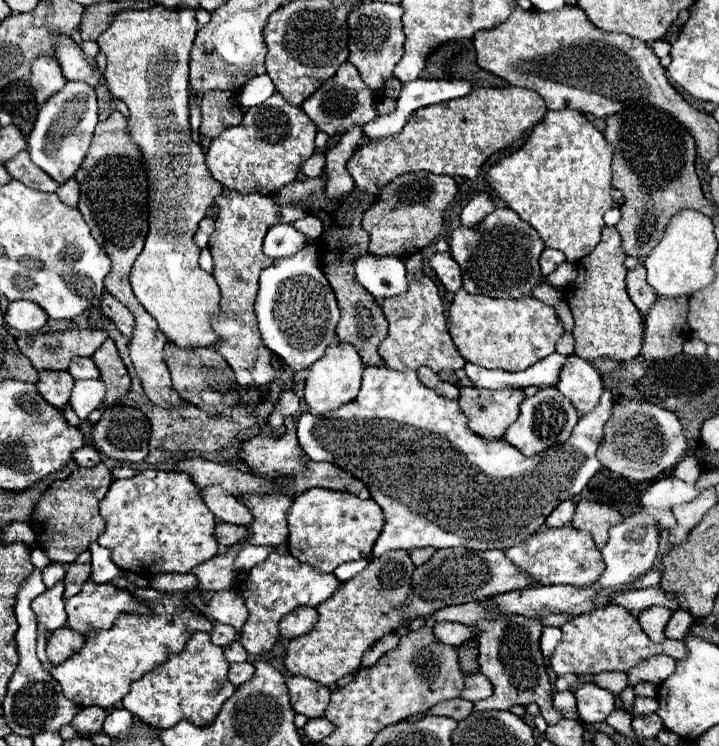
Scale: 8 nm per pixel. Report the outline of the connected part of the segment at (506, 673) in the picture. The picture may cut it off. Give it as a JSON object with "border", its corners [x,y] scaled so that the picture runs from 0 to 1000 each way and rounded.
{"border":[[[702,823],[686,831],[663,831],[661,842],[666,845],[666,893],[686,917],[686,933],[658,941],[658,952],[708,952],[716,944],[730,946],[744,941],[761,971],[775,971],[783,960],[766,946],[766,917],[750,869],[752,831]]]}

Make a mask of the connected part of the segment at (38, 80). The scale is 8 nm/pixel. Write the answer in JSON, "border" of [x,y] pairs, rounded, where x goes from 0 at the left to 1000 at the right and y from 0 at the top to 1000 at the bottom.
{"border":[[[54,75],[43,86],[43,107],[40,110],[49,123],[51,139],[57,142],[63,134],[68,134],[68,129],[85,123],[85,118],[90,115],[93,107],[88,105],[85,91],[76,78]]]}

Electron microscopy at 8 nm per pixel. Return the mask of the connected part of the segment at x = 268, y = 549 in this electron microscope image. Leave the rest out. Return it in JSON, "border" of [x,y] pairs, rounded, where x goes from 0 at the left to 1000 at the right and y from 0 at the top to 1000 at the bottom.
{"border":[[[341,732],[330,745],[330,769],[344,767],[355,756],[366,753],[380,737],[399,740],[399,732]]]}

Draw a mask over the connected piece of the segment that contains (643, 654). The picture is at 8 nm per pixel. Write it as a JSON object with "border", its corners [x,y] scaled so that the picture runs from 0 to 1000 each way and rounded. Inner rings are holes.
{"border":[[[839,812],[828,815],[819,823],[797,826],[789,836],[780,839],[783,845],[783,858],[766,877],[764,887],[766,895],[772,898],[775,906],[783,906],[789,901],[794,903],[833,903],[844,898],[858,898],[858,901],[875,901],[883,890],[889,890],[897,882],[905,882],[911,877],[928,877],[936,879],[939,885],[947,885],[955,879],[955,869],[950,858],[925,858],[922,863],[911,863],[900,855],[900,850],[892,845],[886,828],[875,823],[864,812]]]}

